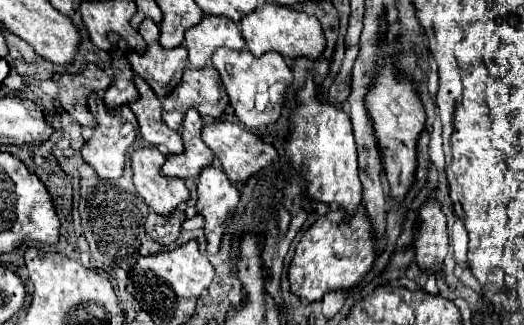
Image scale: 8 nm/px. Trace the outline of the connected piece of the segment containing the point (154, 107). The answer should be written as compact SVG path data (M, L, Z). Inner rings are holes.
M135 75L133 77L135 87L139 91L139 99L131 101L129 107L133 109L137 121L139 121L139 135L155 145L155 147L165 147L169 153L181 153L183 151L183 141L181 135L161 121L161 101L159 97L147 87L147 83Z

